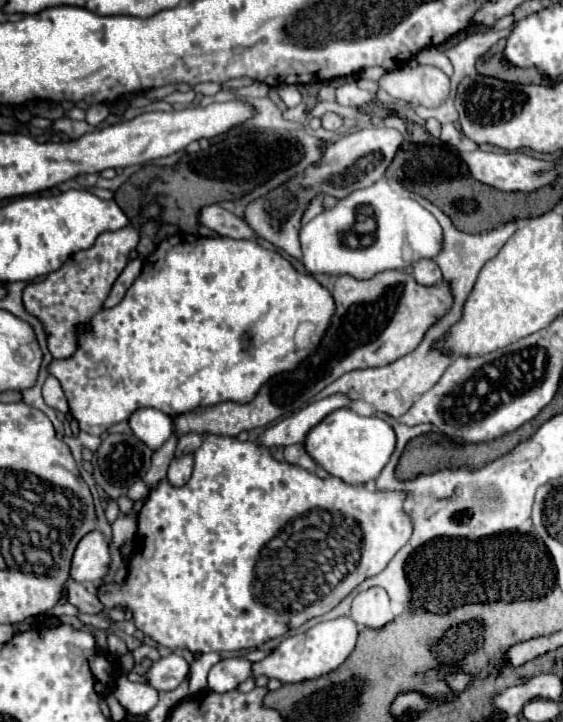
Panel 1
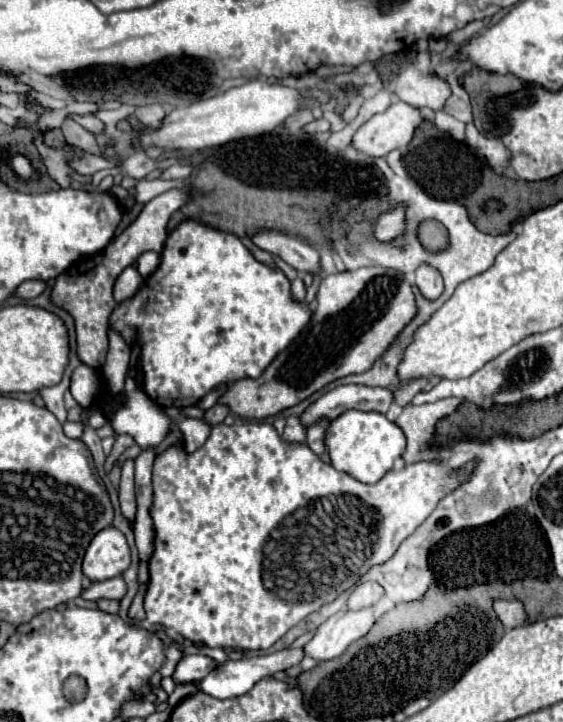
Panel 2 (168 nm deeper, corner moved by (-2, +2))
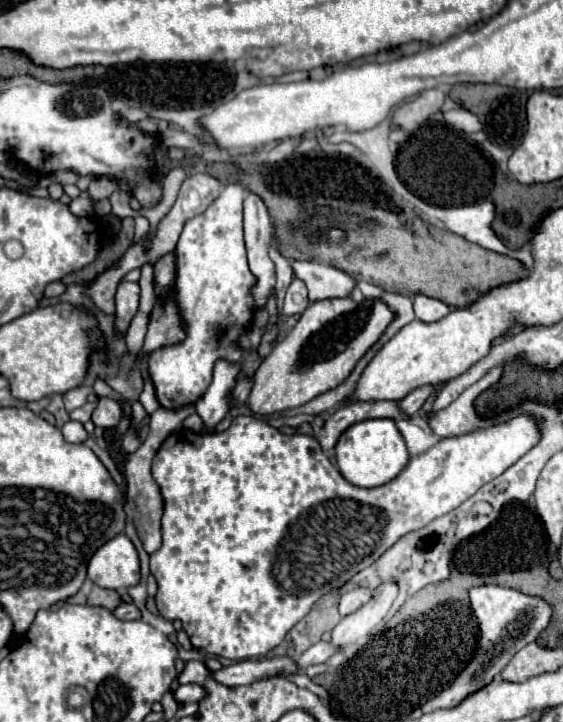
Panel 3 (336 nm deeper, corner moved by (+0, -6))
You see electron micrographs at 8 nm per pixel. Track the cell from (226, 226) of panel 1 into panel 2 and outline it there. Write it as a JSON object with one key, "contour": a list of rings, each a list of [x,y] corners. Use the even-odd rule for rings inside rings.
{"contour":[[[259,231],[253,237],[253,243],[277,257],[281,257],[285,263],[289,263],[297,273],[311,273],[311,275],[319,275],[323,273],[321,267],[321,259],[315,247],[307,245],[305,241],[285,235],[285,233],[277,233],[277,231]]]}

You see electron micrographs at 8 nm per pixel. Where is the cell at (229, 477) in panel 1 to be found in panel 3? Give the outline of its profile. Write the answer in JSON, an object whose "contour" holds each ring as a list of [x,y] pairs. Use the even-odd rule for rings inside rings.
{"contour":[[[241,415],[241,417],[233,419],[233,423],[227,431],[221,431],[221,433],[195,433],[195,431],[189,431],[189,429],[175,431],[173,435],[169,435],[165,439],[165,443],[161,445],[161,449],[157,451],[157,455],[153,459],[153,479],[161,487],[161,497],[163,497],[163,517],[161,517],[163,545],[157,553],[151,555],[151,573],[157,579],[155,603],[157,603],[159,617],[165,619],[165,621],[179,619],[183,623],[185,633],[191,639],[191,645],[195,649],[201,647],[203,653],[227,657],[231,661],[263,657],[271,649],[281,645],[281,641],[295,627],[295,623],[299,623],[323,595],[343,587],[347,581],[351,581],[351,577],[355,573],[359,573],[359,571],[367,569],[371,563],[375,563],[403,535],[407,535],[411,531],[417,531],[417,529],[425,527],[427,523],[431,523],[433,519],[437,519],[437,517],[453,511],[455,507],[459,507],[465,499],[475,495],[479,487],[483,487],[485,483],[499,477],[507,467],[511,467],[519,457],[523,457],[537,441],[539,441],[537,423],[531,417],[521,415],[521,417],[515,417],[507,423],[493,425],[489,429],[477,429],[475,433],[467,433],[467,435],[461,435],[461,437],[441,439],[437,445],[427,449],[423,455],[413,457],[407,463],[407,467],[393,481],[389,481],[381,487],[363,489],[363,487],[355,487],[355,485],[351,485],[349,481],[343,479],[343,475],[323,455],[315,437],[283,435],[281,431],[277,431],[275,427],[267,425],[265,421],[261,421],[257,417],[243,417]]]}

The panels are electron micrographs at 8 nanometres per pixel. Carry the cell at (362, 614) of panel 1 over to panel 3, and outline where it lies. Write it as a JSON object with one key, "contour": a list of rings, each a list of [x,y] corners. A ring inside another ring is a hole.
{"contour":[[[355,587],[355,589],[347,591],[341,597],[341,601],[339,601],[339,613],[345,617],[345,615],[357,611],[359,607],[363,607],[369,601],[371,601],[371,589],[367,589],[367,587]]]}

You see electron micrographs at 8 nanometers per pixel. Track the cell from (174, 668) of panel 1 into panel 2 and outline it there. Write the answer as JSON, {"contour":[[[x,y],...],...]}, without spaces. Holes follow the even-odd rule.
{"contour":[[[183,655],[179,661],[173,679],[177,683],[199,683],[203,677],[207,677],[217,667],[215,659],[205,655]]]}

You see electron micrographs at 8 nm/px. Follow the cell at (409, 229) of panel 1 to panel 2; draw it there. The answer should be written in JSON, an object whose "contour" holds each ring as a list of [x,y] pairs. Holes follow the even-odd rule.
{"contour":[[[397,207],[379,217],[375,227],[375,237],[379,241],[391,241],[395,235],[401,235],[403,229],[405,229],[405,211],[403,207]]]}

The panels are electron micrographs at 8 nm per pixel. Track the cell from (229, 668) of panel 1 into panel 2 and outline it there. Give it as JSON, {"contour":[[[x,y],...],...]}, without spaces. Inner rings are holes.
{"contour":[[[283,649],[279,653],[273,653],[273,655],[249,655],[249,657],[243,657],[239,661],[225,661],[223,665],[219,665],[215,671],[211,671],[205,679],[199,681],[199,691],[215,697],[215,699],[231,699],[231,697],[239,697],[243,693],[247,693],[259,679],[267,677],[267,675],[273,675],[273,673],[279,673],[279,671],[285,671],[293,665],[299,665],[301,659],[305,657],[303,649]]]}

